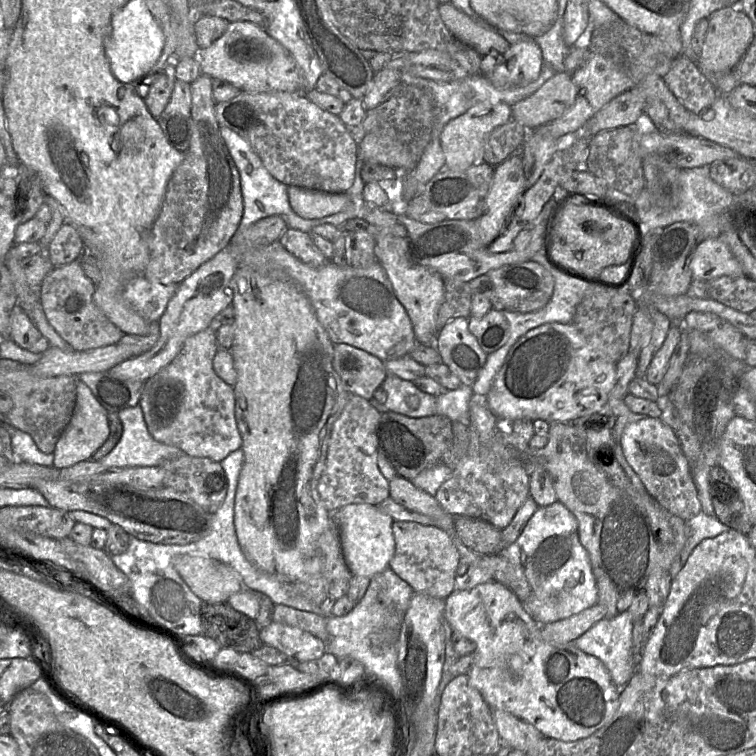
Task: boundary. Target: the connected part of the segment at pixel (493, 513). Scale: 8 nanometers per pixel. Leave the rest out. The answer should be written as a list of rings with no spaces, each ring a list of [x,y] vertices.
[[[473,394],[470,400],[470,444],[467,455],[453,466],[453,475],[441,485],[435,498],[444,510],[454,517],[479,518],[502,530],[510,524],[529,496],[530,477],[526,469],[500,441],[498,418],[488,407],[486,397]]]

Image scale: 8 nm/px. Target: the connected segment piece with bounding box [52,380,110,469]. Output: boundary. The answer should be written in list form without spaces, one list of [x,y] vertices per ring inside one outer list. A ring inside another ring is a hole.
[[[80,380],[76,384],[76,403],[71,420],[59,437],[54,452],[52,466],[68,468],[78,462],[87,461],[109,436],[108,412],[102,407],[91,390]]]

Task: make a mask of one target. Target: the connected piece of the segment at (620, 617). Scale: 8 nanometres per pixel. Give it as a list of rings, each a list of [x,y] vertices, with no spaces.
[[[629,611],[599,620],[572,643],[581,651],[598,658],[619,689],[627,684],[637,670],[636,659],[633,654],[633,620]]]

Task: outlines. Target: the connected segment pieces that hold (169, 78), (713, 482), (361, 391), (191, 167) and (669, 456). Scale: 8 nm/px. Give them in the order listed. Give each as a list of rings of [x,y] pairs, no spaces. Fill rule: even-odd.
[[[175,61],[167,63],[152,78],[146,95],[145,103],[150,113],[158,118],[165,109],[174,88],[177,77],[175,74]]]
[[[720,465],[711,468],[709,490],[716,517],[724,525],[748,536],[754,526],[748,519],[738,487]]]
[[[348,344],[334,345],[332,365],[343,387],[367,400],[387,376],[383,361]]]
[[[201,74],[190,89],[190,145],[167,185],[160,213],[152,229],[150,259],[142,272],[148,281],[165,285],[179,285],[225,248],[236,233],[244,210],[239,172],[215,117],[213,79]]]
[[[646,418],[628,424],[621,437],[623,454],[645,490],[670,514],[690,521],[701,511],[692,467],[675,431],[660,418]]]

